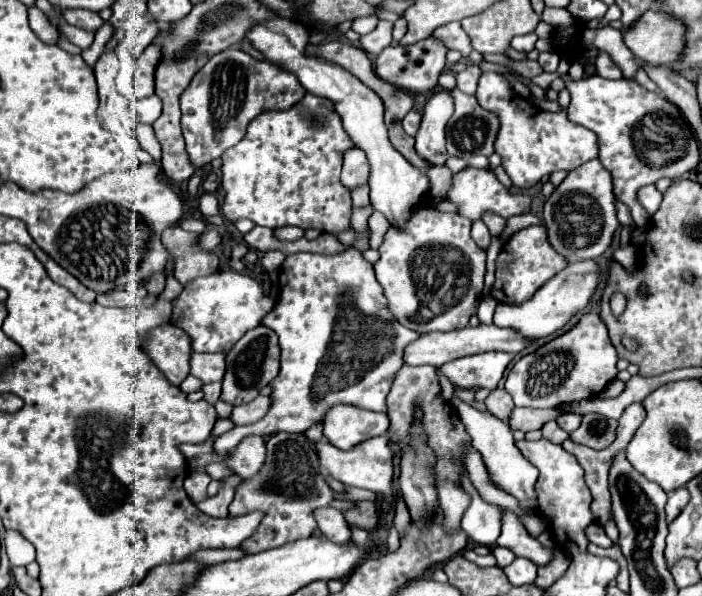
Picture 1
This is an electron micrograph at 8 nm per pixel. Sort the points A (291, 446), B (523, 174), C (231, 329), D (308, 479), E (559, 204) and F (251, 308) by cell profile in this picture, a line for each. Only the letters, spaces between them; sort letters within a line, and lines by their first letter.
A D
B
C F
E

